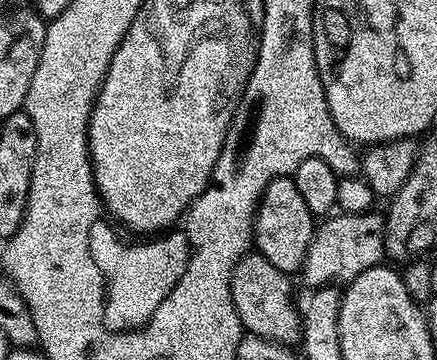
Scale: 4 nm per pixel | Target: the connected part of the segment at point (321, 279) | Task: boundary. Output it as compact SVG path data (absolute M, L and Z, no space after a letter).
M370 210L363 214L333 214L322 219L316 225L313 241L307 250L305 264L300 270L300 279L303 278L310 284L309 288L316 290L322 286L337 286L342 282L348 282L363 274L363 270L378 267L386 259L385 255L385 217L376 211Z

